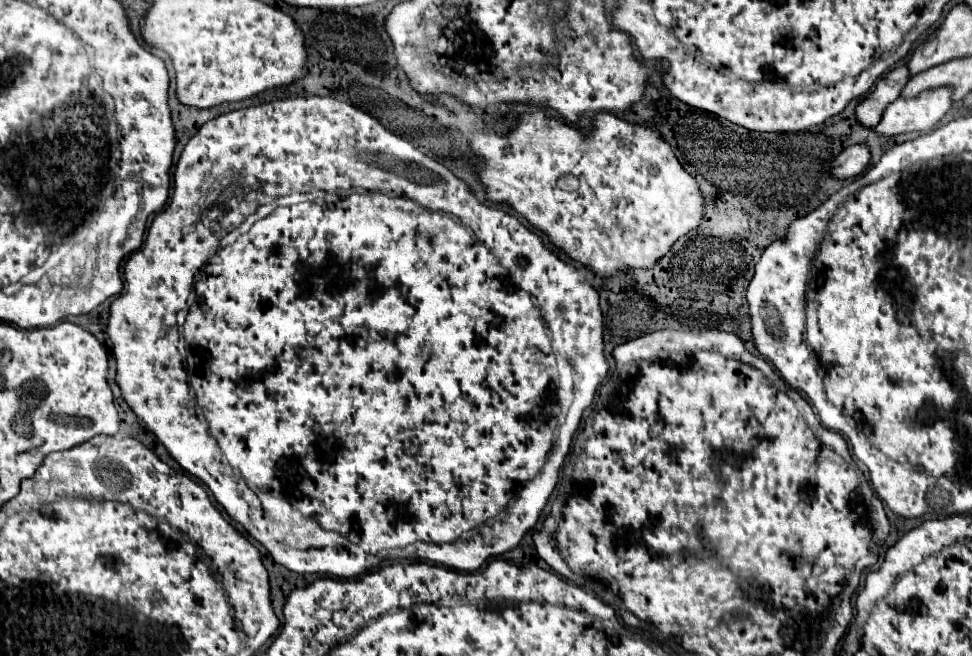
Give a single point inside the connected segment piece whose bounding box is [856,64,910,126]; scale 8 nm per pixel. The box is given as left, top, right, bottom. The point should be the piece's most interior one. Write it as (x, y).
(888, 88)

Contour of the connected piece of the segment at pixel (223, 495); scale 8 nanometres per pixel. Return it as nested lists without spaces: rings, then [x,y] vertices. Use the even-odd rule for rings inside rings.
[[[298,96],[298,98],[286,98],[286,100],[274,100],[274,102],[264,102],[264,104],[256,104],[256,106],[246,106],[246,108],[240,108],[240,110],[234,110],[234,112],[228,112],[228,114],[222,114],[210,122],[206,122],[192,138],[190,142],[186,144],[186,150],[182,150],[182,156],[176,164],[176,170],[174,170],[174,194],[172,194],[172,200],[168,204],[166,210],[162,210],[160,214],[156,214],[156,218],[152,220],[150,228],[148,228],[148,236],[146,236],[146,242],[140,250],[132,252],[126,266],[124,266],[124,278],[126,278],[126,286],[122,290],[122,294],[112,302],[110,306],[110,318],[108,318],[108,336],[112,340],[112,352],[116,356],[116,384],[120,386],[122,390],[122,396],[126,400],[126,404],[132,408],[132,412],[146,422],[146,426],[156,434],[156,438],[166,446],[166,450],[170,452],[170,456],[190,474],[194,474],[200,482],[204,482],[212,496],[218,500],[218,504],[228,512],[228,516],[232,520],[236,520],[238,524],[242,524],[242,528],[252,536],[256,538],[270,554],[272,558],[286,566],[288,570],[296,572],[296,574],[330,574],[330,576],[336,576],[336,578],[352,578],[356,574],[362,574],[366,568],[370,568],[370,556],[384,556],[384,552],[388,550],[394,550],[394,552],[404,552],[404,548],[408,548],[408,544],[426,544],[430,546],[430,550],[426,550],[426,558],[430,556],[429,562],[446,566],[446,568],[452,568],[452,570],[458,570],[458,572],[476,572],[480,570],[480,566],[494,558],[494,556],[500,556],[512,548],[516,548],[520,544],[520,540],[524,538],[524,534],[528,530],[532,530],[550,498],[550,494],[554,491],[559,478],[560,469],[570,452],[570,446],[572,446],[572,438],[574,438],[574,432],[578,430],[580,426],[580,420],[582,420],[582,414],[584,410],[592,404],[592,398],[596,394],[596,388],[600,386],[600,382],[604,380],[604,376],[608,374],[608,360],[604,356],[604,314],[602,314],[602,308],[600,308],[600,294],[598,290],[588,284],[584,278],[582,278],[582,272],[578,268],[574,268],[572,264],[560,260],[560,256],[556,252],[552,252],[550,248],[544,246],[544,240],[528,230],[524,224],[520,224],[514,216],[510,216],[508,212],[500,210],[500,208],[494,208],[494,206],[488,206],[488,204],[482,204],[478,202],[476,194],[468,188],[468,184],[464,180],[460,180],[458,176],[454,176],[442,162],[438,162],[436,158],[428,156],[428,154],[422,154],[418,148],[414,148],[408,140],[400,138],[398,134],[390,132],[388,128],[384,128],[374,116],[370,116],[368,112],[352,106],[352,104],[346,104],[346,102],[340,102],[336,98],[320,98],[320,96]],[[292,176],[296,176],[296,180],[300,180],[300,184],[296,184],[296,188],[292,188]],[[284,196],[302,196],[300,202],[294,202],[294,204],[286,204],[286,206],[280,206],[276,204],[276,210],[272,214],[268,214],[266,218],[258,220],[246,234],[242,234],[234,244],[228,244],[226,248],[218,250],[216,252],[216,246],[220,242],[222,236],[226,236],[228,232],[232,232],[232,228],[238,228],[252,212],[256,212],[256,208],[260,204],[266,204],[266,202],[278,202],[278,198],[284,198]],[[206,264],[204,268],[204,274],[202,278],[196,282],[196,300],[194,304],[190,306],[188,310],[188,316],[186,316],[186,324],[184,324],[184,338],[182,333],[179,331],[179,326],[176,324],[176,314],[180,310],[186,308],[188,304],[188,298],[190,298],[190,292],[194,288],[194,276],[196,276],[196,270],[200,270],[202,266]],[[340,536],[348,538],[352,544],[360,546],[362,552],[366,554],[366,558],[362,556],[356,556],[354,552],[346,550],[346,552],[338,552],[338,548],[346,548],[346,540],[340,540]]]

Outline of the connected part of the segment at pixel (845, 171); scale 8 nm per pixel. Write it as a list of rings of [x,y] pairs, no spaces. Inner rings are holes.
[[[866,144],[848,146],[834,162],[832,162],[832,176],[836,178],[854,178],[866,170],[870,164],[870,148]]]

